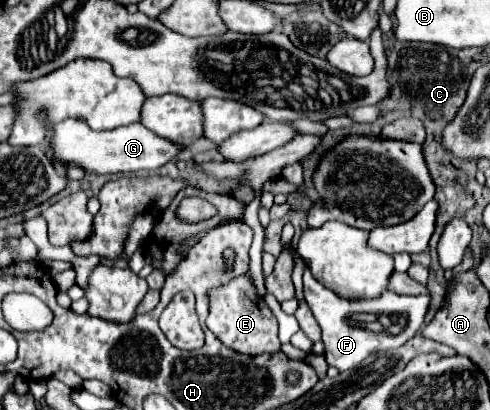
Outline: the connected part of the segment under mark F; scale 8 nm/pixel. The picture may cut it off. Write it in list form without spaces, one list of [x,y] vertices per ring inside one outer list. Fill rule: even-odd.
[[[304,260],[304,294],[306,294],[306,302],[308,302],[314,318],[318,320],[318,324],[322,328],[322,340],[326,344],[324,358],[328,364],[336,366],[340,372],[356,368],[370,354],[384,352],[390,348],[400,348],[404,342],[408,342],[422,326],[424,316],[428,312],[428,304],[430,304],[428,294],[402,296],[402,294],[394,294],[390,290],[386,290],[378,300],[360,300],[360,302],[342,300],[334,292],[330,292],[326,286],[322,286],[320,282],[314,280],[306,260]],[[362,312],[374,314],[380,328],[368,330],[366,326],[358,326],[354,322],[354,318],[360,316]]]

